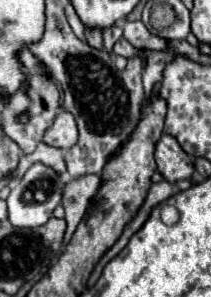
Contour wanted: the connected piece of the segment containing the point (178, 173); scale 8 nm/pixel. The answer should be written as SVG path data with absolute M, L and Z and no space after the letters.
M164 134L156 144L156 164L158 164L158 172L168 182L190 178L194 172L192 158L180 148L178 140L174 140L174 136L168 134Z

